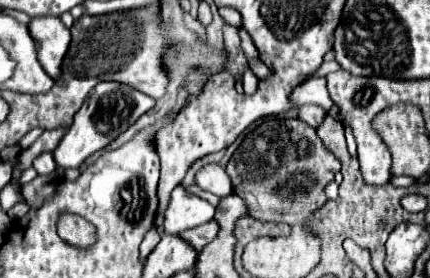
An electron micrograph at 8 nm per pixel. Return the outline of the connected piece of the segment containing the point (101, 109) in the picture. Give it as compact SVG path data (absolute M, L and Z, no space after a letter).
M119 82L97 84L93 88L93 92L85 98L81 110L73 118L73 124L69 126L69 130L63 136L57 150L53 152L57 166L79 168L87 156L105 148L109 142L113 142L119 134L123 134L131 124L137 122L139 116L143 116L153 106L155 106L155 100L151 96L147 96L127 84L119 84Z

